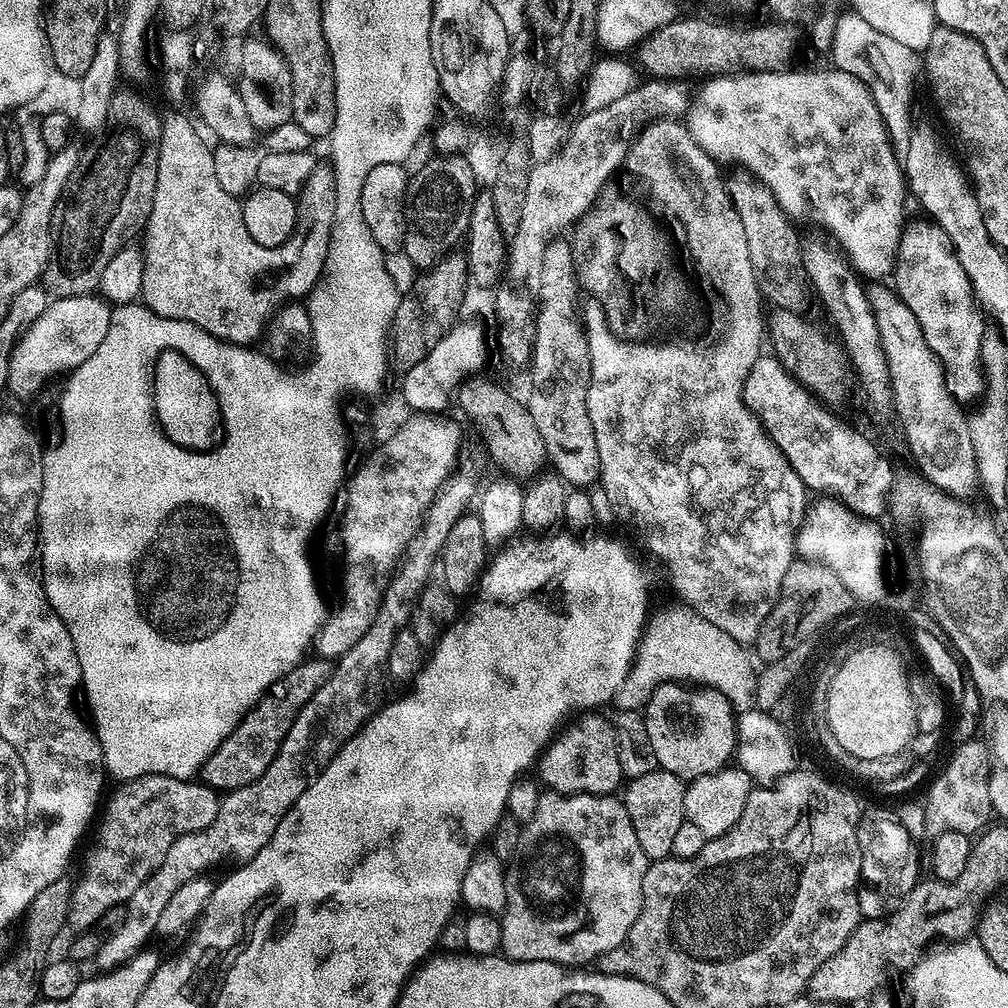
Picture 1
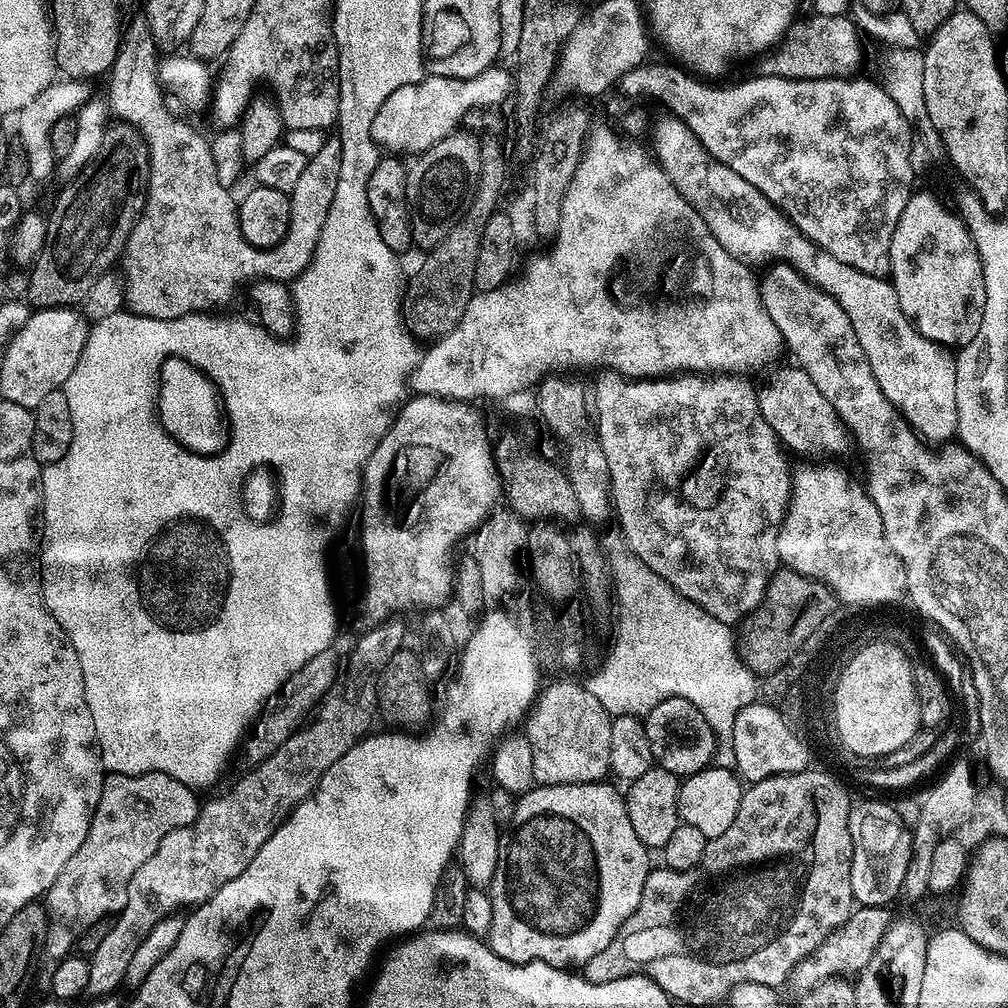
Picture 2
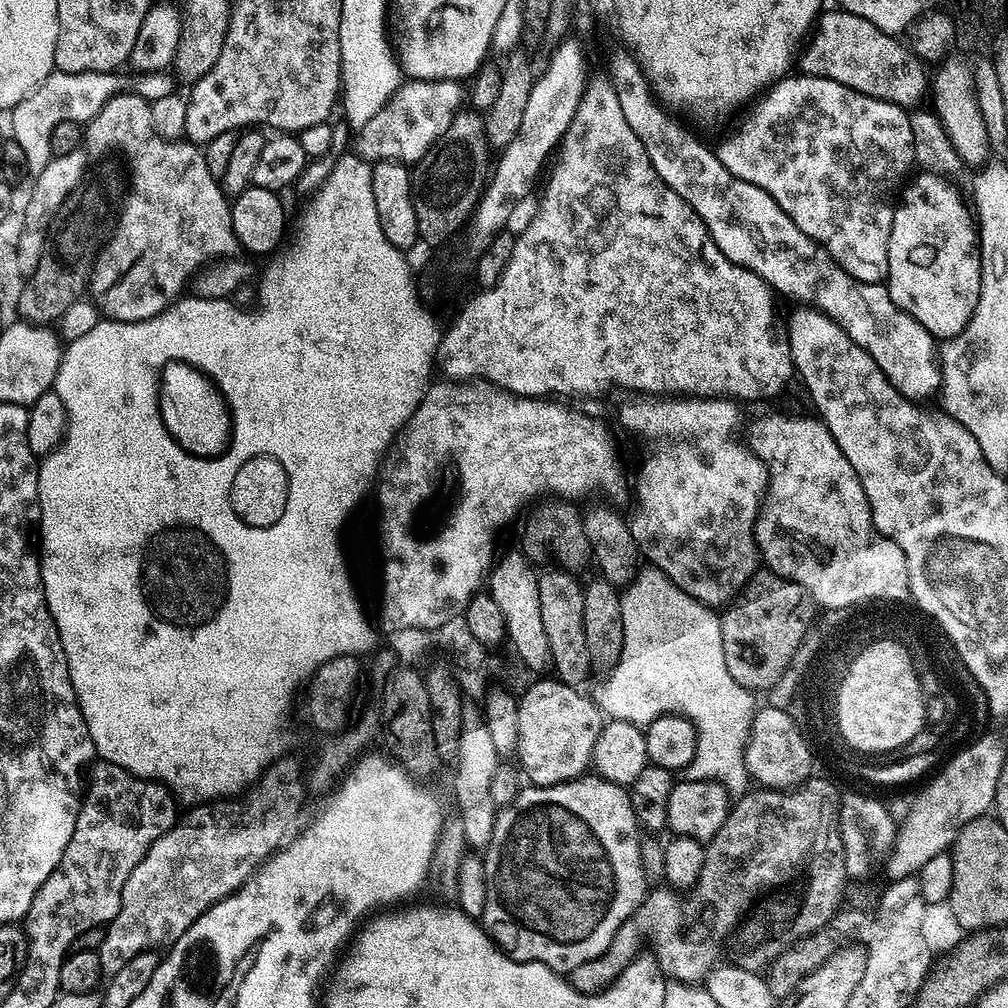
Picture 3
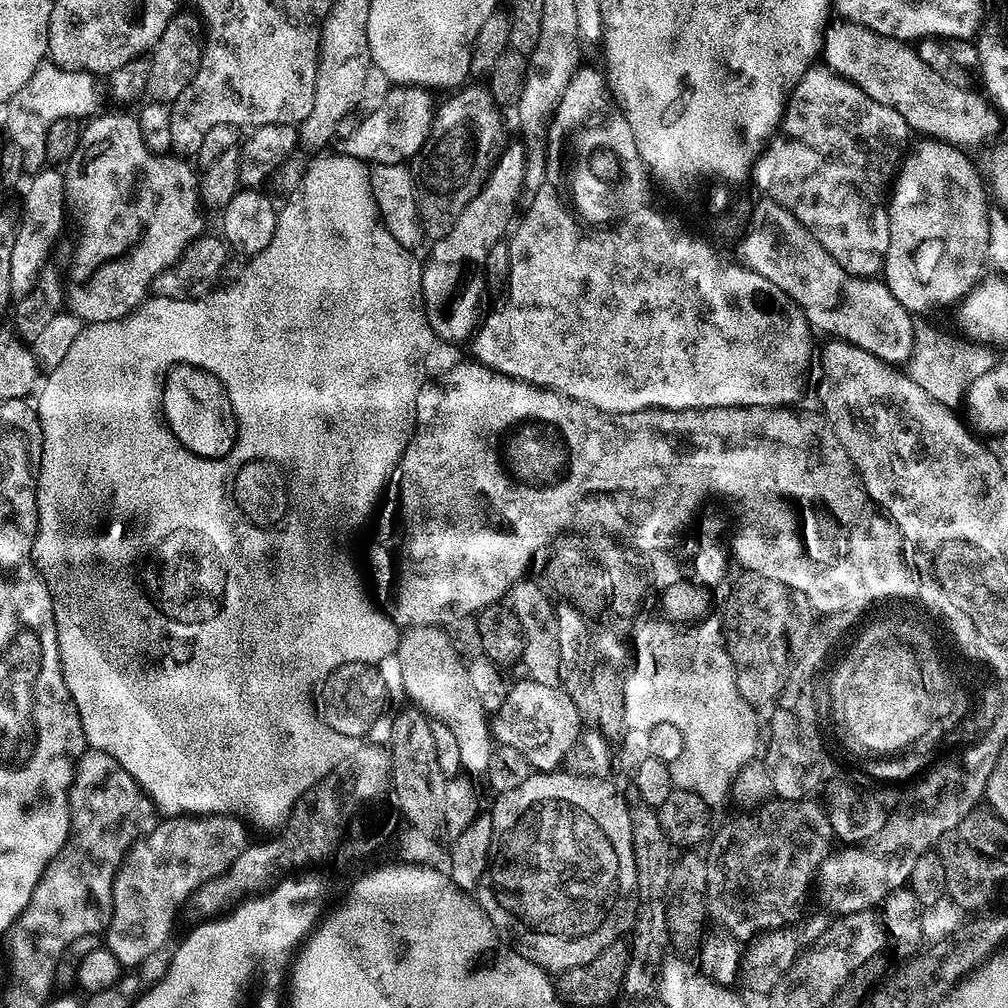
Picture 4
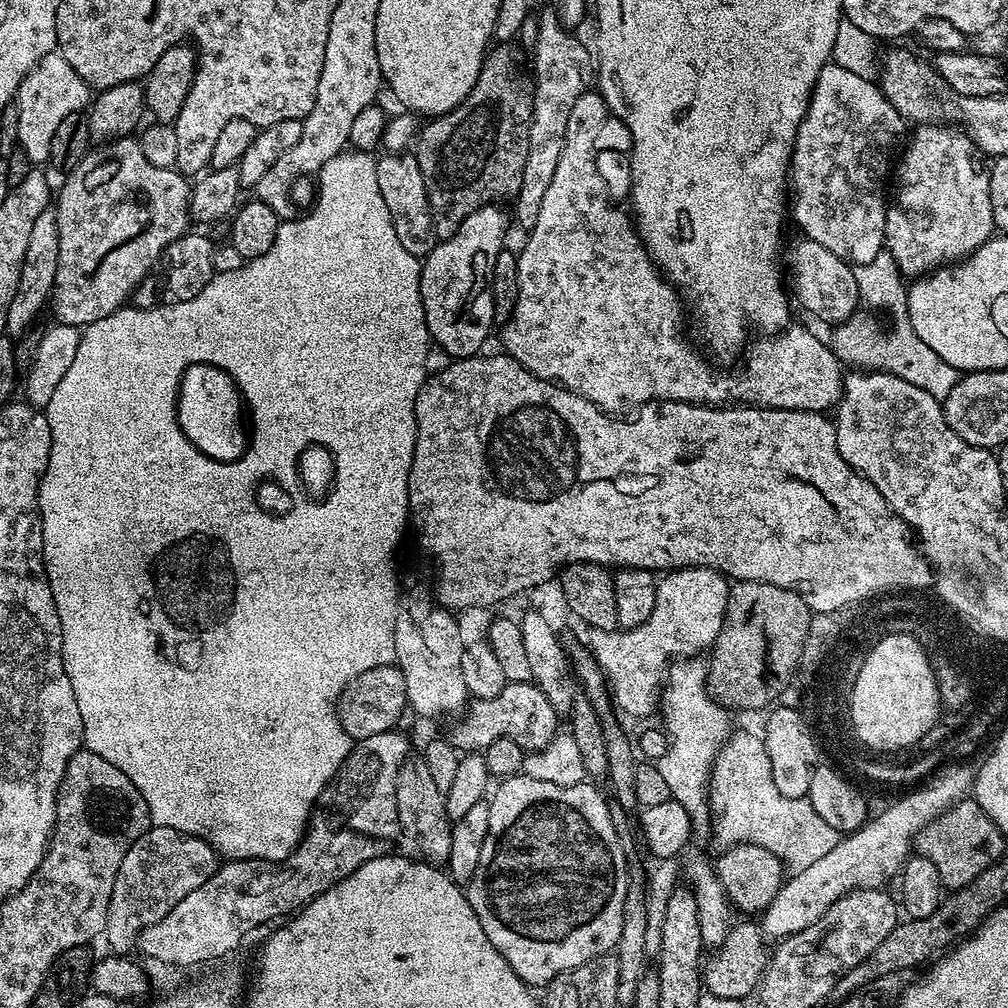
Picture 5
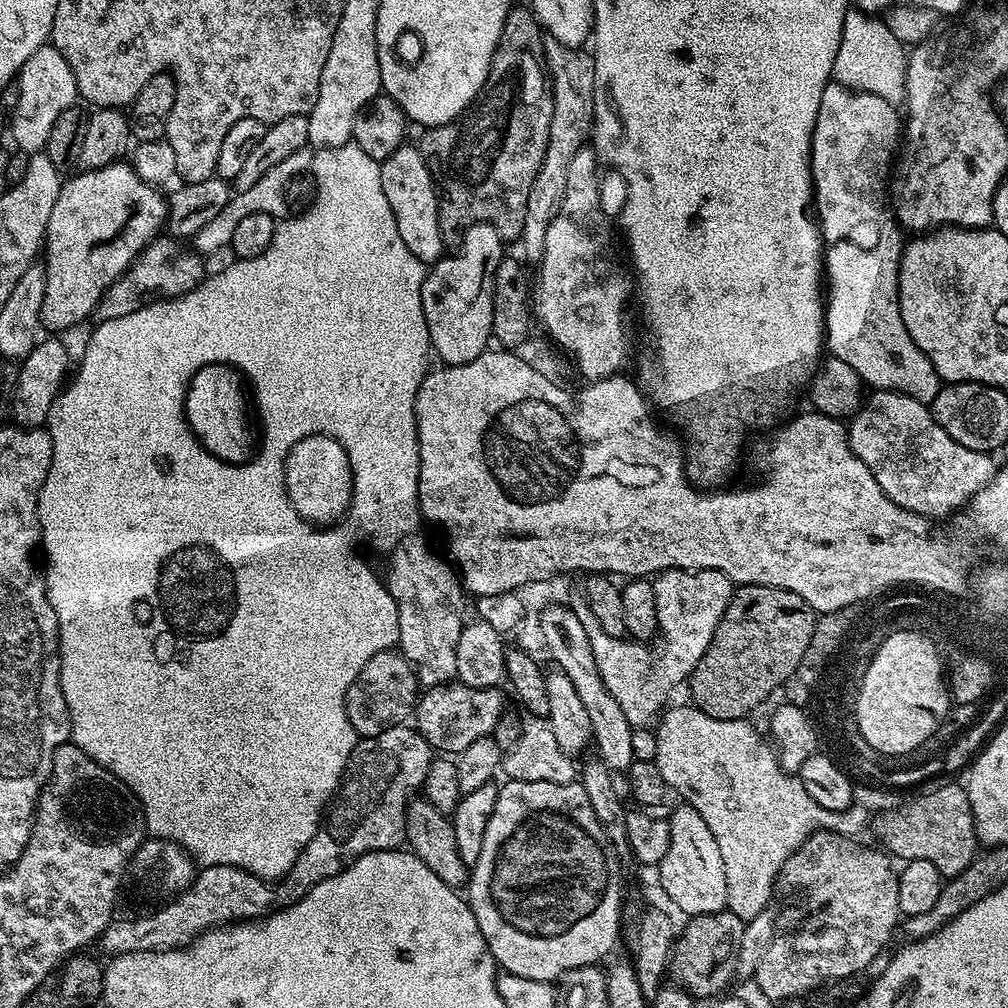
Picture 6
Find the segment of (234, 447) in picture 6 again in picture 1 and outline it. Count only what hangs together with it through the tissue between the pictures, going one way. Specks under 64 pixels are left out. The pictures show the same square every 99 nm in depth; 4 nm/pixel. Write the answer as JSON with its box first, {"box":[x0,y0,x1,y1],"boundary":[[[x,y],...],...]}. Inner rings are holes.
{"box":[152,350,224,452],"boundary":[[[166,350],[156,360],[156,365],[152,368],[152,400],[156,403],[156,421],[170,438],[170,442],[180,448],[188,448],[191,452],[210,452],[220,447],[224,439],[224,420],[220,416],[218,398],[208,379],[182,354]]]}

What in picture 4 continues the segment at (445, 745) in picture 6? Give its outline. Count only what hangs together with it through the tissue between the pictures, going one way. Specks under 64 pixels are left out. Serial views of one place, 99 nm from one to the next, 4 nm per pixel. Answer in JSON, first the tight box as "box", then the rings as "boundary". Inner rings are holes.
{"box":[492,678,582,773],"boundary":[[[527,678],[509,687],[506,702],[495,713],[492,726],[495,739],[505,748],[518,750],[518,754],[526,758],[529,769],[537,773],[557,771],[582,740],[578,709],[563,688]]]}

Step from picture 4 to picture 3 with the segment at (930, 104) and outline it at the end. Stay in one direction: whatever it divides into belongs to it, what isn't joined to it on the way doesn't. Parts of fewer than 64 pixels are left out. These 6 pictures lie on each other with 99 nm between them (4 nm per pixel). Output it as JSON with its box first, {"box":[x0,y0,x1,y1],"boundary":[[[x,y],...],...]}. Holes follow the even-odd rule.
{"box":[798,11,925,106],"boundary":[[[821,11],[799,53],[798,68],[800,64],[799,71],[803,75],[830,78],[842,82],[842,86],[850,86],[850,90],[901,106],[914,104],[923,96],[925,99],[925,65],[907,43],[900,41],[899,44],[893,33],[878,30],[874,22],[866,22],[866,18],[858,18],[858,14],[828,11]]]}

